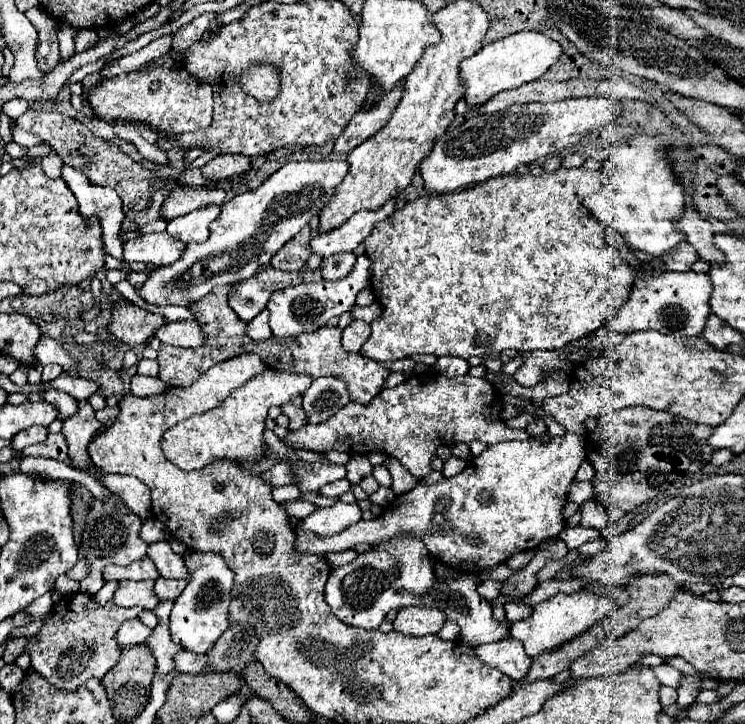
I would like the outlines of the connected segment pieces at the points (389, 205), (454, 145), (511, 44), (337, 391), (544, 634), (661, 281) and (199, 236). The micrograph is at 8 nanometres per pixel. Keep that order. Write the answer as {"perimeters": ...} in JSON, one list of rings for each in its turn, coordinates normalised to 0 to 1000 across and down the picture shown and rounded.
{"perimeters":[[[[525,275],[511,289],[477,294],[468,305],[463,305],[458,314],[447,316],[444,322],[434,322],[434,325],[420,327],[417,330],[420,349],[426,349],[431,355],[442,355],[450,349],[477,347],[477,341],[482,336],[487,336],[490,327],[495,327],[503,308],[511,308],[519,300],[525,300],[525,294],[530,294],[530,289],[533,289],[533,275]]],[[[774,134],[742,142],[686,145],[681,153],[662,159],[635,156],[621,173],[603,178],[589,189],[562,231],[570,261],[579,267],[608,267],[630,253],[648,253],[656,244],[691,239],[697,228],[745,214],[777,198],[788,184],[812,175],[834,159],[831,140],[815,134]]],[[[697,43],[686,51],[651,62],[643,73],[619,87],[619,109],[624,112],[627,120],[624,126],[627,145],[640,148],[678,123],[694,123],[710,112],[726,109],[734,101],[734,95],[745,84],[750,84],[753,70],[756,68],[748,57],[718,43]]],[[[450,521],[423,523],[412,543],[407,543],[407,568],[412,573],[412,584],[417,587],[439,581],[450,568],[455,568],[466,557],[466,535],[458,523]]],[[[772,816],[766,822],[758,819],[748,819],[745,825],[737,825],[729,833],[721,833],[715,838],[715,849],[686,860],[686,880],[697,883],[705,894],[705,902],[715,910],[732,899],[742,899],[750,896],[753,891],[758,891],[761,885],[777,880],[780,874],[788,872],[788,866],[793,866],[796,860],[801,860],[804,855],[809,855],[812,849],[823,847],[828,841],[826,827],[809,822],[809,819],[796,819],[796,816]]],[[[930,374],[887,377],[874,385],[858,380],[855,391],[847,399],[844,416],[815,449],[820,452],[820,457],[831,460],[879,454],[903,465],[938,465],[954,432],[952,407],[954,407],[954,388],[946,377],[930,377]]],[[[283,283],[275,289],[262,289],[235,305],[227,305],[224,322],[246,336],[272,336],[281,327],[281,308],[291,302],[297,286]]]]}

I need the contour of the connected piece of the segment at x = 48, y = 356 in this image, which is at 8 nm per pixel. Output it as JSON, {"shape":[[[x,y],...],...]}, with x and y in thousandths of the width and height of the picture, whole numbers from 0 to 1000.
{"shape":[[[58,463],[50,482],[47,482],[47,496],[52,504],[66,504],[66,501],[77,501],[85,515],[90,515],[97,521],[102,521],[105,511],[101,507],[101,496],[77,474],[72,468],[63,463]]]}

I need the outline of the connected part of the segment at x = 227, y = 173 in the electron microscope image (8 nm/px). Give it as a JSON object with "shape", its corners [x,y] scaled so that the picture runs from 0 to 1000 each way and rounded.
{"shape":[[[299,211],[291,214],[289,220],[283,220],[281,225],[275,225],[270,231],[272,244],[283,247],[283,250],[294,250],[294,247],[310,247],[315,242],[323,242],[334,233],[337,220],[329,214],[315,214],[315,211]]]}

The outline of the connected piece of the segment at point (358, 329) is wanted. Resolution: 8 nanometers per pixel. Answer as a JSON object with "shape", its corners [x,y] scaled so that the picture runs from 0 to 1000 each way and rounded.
{"shape":[[[477,441],[468,452],[460,454],[460,465],[458,465],[460,482],[468,488],[482,488],[485,477],[495,468],[495,463],[498,463],[498,449]]]}

